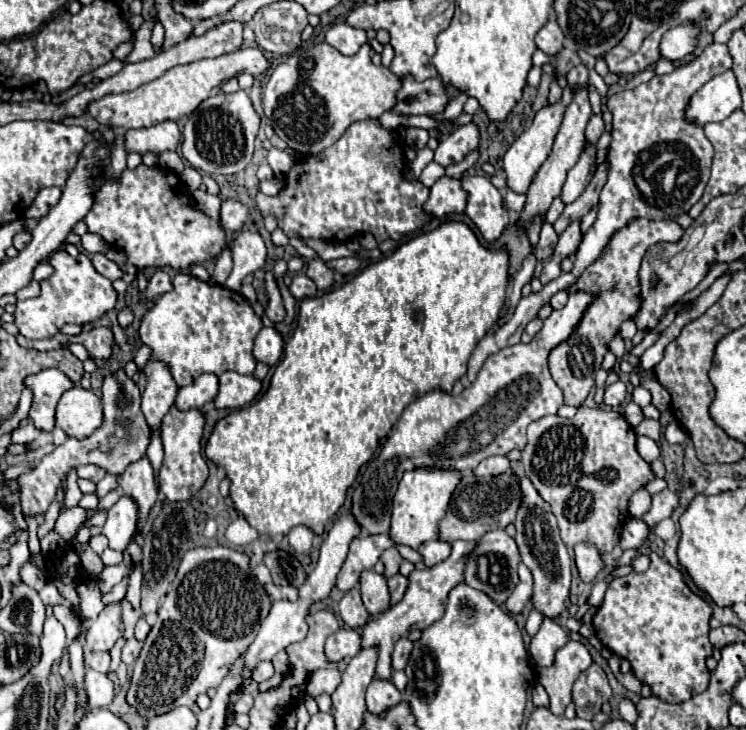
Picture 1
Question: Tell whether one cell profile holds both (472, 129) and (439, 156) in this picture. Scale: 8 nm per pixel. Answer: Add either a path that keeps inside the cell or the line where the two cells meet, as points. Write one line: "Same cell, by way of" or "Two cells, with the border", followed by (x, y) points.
Same cell, by way of (456, 136)

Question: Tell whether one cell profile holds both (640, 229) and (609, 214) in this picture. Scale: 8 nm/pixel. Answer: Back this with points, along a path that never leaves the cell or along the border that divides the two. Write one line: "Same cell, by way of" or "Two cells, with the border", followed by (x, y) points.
Two cells, with the border (573, 285), (600, 258), (608, 242), (624, 226), (628, 226), (628, 224), (631, 224), (638, 218), (650, 220), (675, 219)

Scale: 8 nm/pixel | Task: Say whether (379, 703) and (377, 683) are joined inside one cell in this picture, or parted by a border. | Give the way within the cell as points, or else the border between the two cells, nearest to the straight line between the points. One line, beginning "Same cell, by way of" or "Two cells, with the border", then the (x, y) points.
Same cell, by way of (379, 693)

